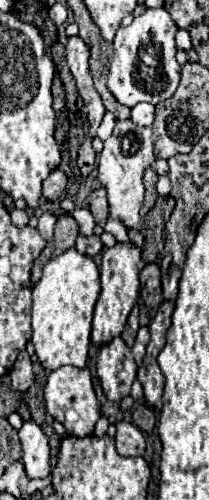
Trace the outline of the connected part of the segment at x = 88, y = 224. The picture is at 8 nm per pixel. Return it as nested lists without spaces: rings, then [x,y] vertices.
[[[75,208],[75,210],[71,212],[71,216],[77,220],[77,224],[79,224],[79,228],[81,228],[81,234],[85,234],[85,236],[93,234],[95,222],[93,222],[93,216],[91,216],[91,212],[89,212],[87,208]]]

